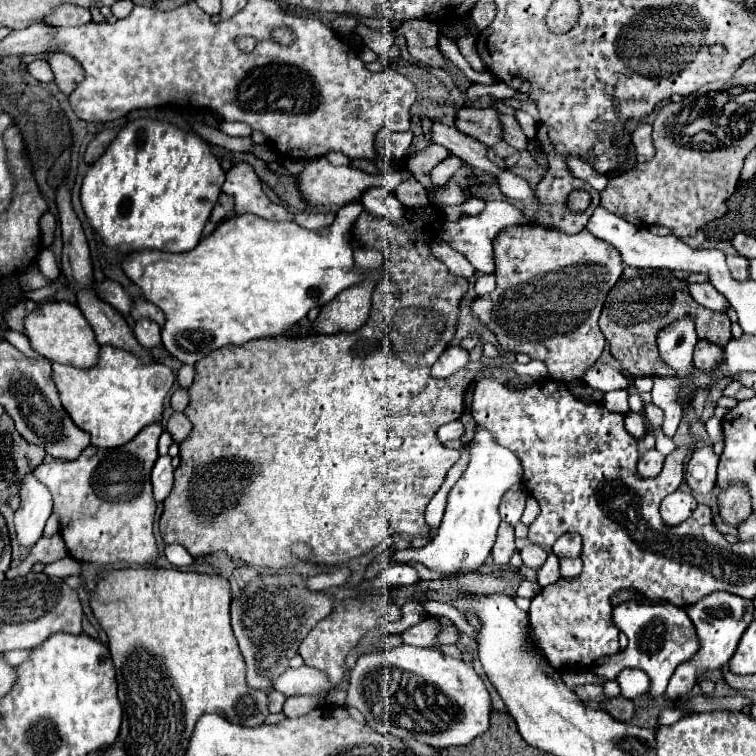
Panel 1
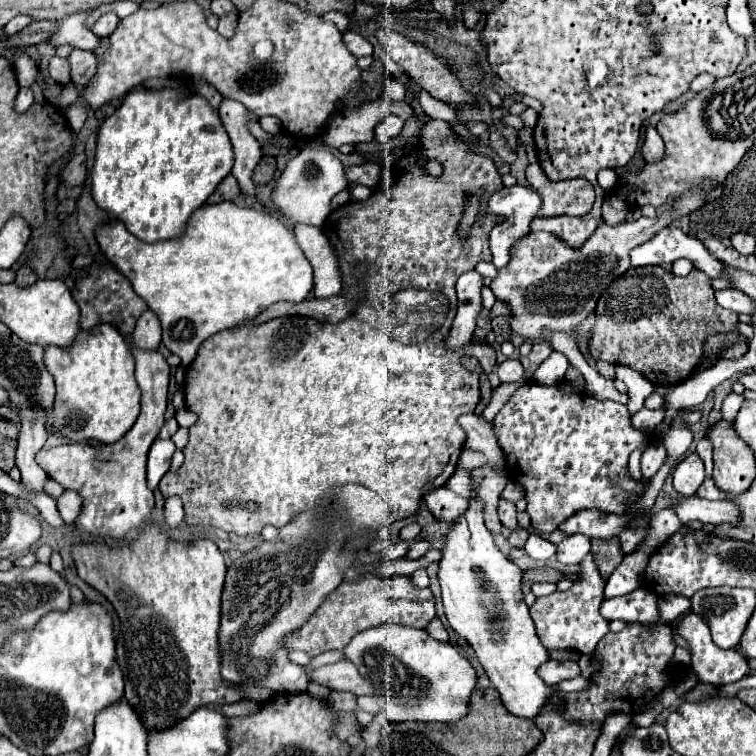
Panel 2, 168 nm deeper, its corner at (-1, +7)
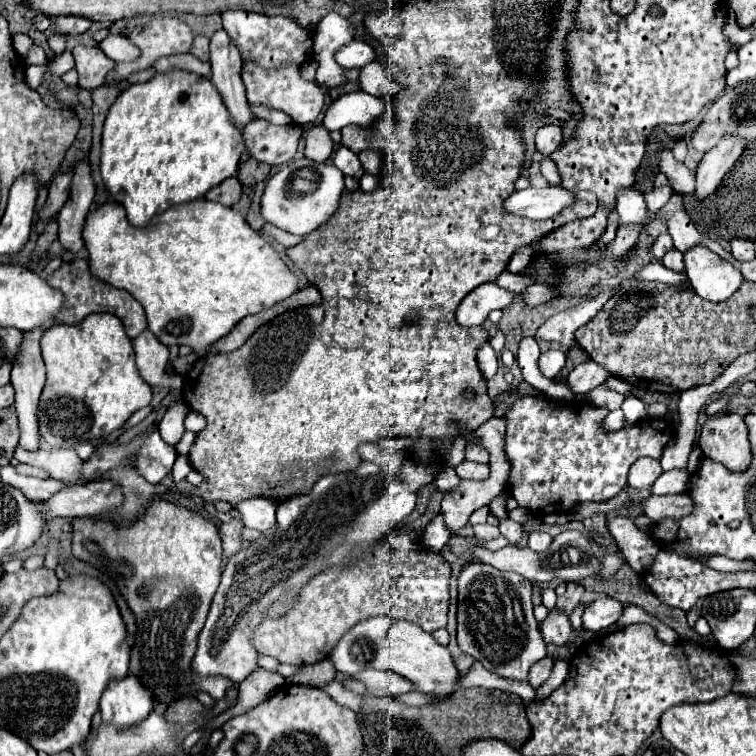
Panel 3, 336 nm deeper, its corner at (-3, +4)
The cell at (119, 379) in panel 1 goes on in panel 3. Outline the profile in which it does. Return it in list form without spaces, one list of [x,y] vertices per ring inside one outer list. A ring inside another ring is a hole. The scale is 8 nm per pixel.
[[[110,314],[88,316],[82,324],[56,324],[48,328],[40,340],[46,364],[46,386],[40,400],[42,438],[54,448],[66,444],[98,442],[140,408],[152,402],[152,388],[136,368],[132,340],[126,336],[122,322]]]

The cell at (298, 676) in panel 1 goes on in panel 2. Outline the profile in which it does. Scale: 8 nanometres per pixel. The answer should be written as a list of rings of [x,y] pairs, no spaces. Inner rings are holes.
[[[346,659],[314,669],[310,675],[310,681],[318,681],[336,691],[350,691],[354,695],[374,695],[376,693],[376,687],[372,685],[372,681],[362,677],[356,665],[352,665]]]

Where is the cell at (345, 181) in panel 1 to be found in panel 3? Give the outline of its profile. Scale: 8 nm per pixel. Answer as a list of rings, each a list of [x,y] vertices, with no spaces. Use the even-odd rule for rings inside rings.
[[[308,158],[292,160],[268,180],[262,196],[262,216],[266,222],[290,234],[306,236],[336,212],[342,190],[344,174],[332,162],[312,162]]]

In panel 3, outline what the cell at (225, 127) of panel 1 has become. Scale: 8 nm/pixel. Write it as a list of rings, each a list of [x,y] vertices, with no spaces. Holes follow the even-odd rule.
[[[254,120],[250,122],[250,128],[246,128],[246,146],[252,158],[278,166],[294,158],[300,136],[302,128],[296,124],[274,126],[266,120]]]

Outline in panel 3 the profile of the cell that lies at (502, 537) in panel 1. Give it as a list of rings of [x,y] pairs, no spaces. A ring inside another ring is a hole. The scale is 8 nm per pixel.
[[[470,460],[460,462],[454,470],[462,480],[486,480],[490,476],[490,468],[488,466],[476,464],[476,462],[470,462]]]

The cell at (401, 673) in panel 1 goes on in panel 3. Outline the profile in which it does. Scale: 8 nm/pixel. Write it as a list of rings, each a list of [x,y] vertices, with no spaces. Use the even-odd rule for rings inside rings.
[[[376,616],[358,622],[346,636],[338,642],[334,652],[330,654],[332,664],[338,672],[358,672],[366,668],[390,670],[410,680],[414,688],[422,694],[432,694],[438,702],[450,696],[456,690],[460,672],[448,652],[448,648],[440,646],[432,634],[424,632],[418,624],[394,620],[388,616]]]

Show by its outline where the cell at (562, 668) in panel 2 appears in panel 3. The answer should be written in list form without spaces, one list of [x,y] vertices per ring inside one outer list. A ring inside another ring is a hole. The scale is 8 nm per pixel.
[[[546,656],[542,662],[534,664],[534,668],[530,668],[530,676],[528,676],[528,682],[532,688],[540,688],[548,676],[552,674],[552,668],[554,668],[554,658],[552,656]]]

